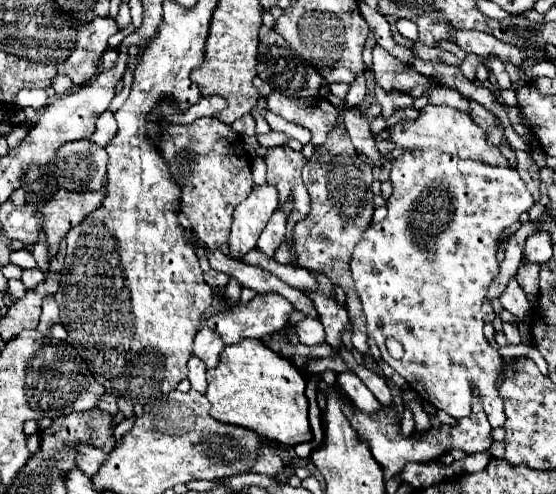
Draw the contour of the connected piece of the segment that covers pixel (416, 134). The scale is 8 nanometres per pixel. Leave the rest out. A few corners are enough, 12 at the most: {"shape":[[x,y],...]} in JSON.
{"shape":[[424,106],[382,138],[510,166],[466,112]]}

